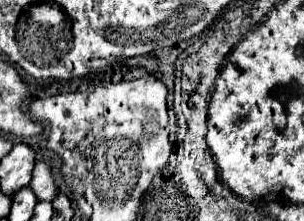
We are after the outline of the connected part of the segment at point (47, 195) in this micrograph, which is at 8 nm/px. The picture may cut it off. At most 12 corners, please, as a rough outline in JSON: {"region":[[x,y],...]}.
{"region":[[37,163],[33,193],[39,201],[55,197],[55,183],[49,165]]}

